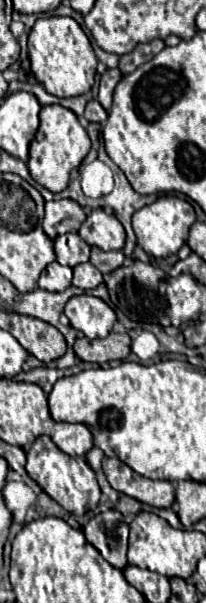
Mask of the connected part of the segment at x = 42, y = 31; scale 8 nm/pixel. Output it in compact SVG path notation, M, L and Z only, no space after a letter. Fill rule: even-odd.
M48 16L36 20L28 36L28 54L30 54L32 72L38 78L38 82L44 84L44 88L58 98L80 96L90 92L90 88L94 86L98 58L92 50L88 36L74 18Z

